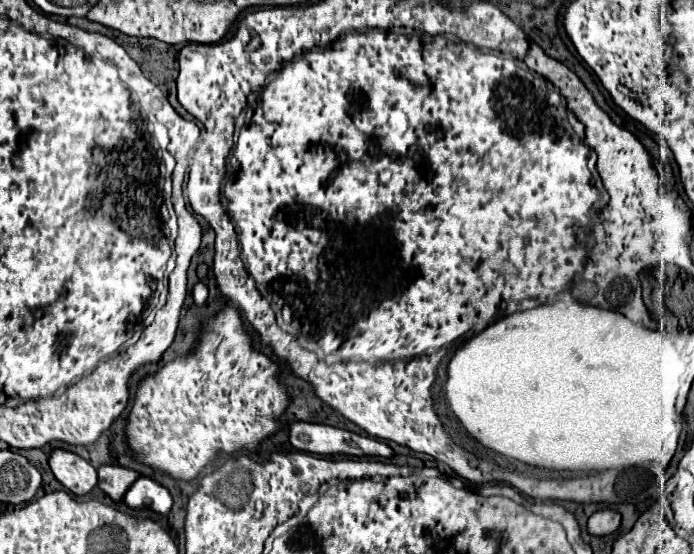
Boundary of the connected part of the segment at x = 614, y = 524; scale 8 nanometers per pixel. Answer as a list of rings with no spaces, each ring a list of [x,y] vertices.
[[[612,509],[596,511],[588,519],[588,533],[596,535],[596,537],[606,537],[606,535],[614,533],[618,527],[620,527],[620,513],[612,511]]]

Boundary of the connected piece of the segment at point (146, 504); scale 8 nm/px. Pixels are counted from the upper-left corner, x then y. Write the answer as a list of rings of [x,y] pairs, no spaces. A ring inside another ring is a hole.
[[[138,477],[136,483],[128,489],[124,503],[130,509],[150,509],[158,515],[168,515],[168,511],[172,507],[172,497],[154,479]]]

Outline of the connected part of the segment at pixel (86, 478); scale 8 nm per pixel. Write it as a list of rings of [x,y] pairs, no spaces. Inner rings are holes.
[[[56,449],[50,455],[50,469],[54,477],[74,495],[90,493],[98,481],[96,469],[88,461],[64,449]]]

